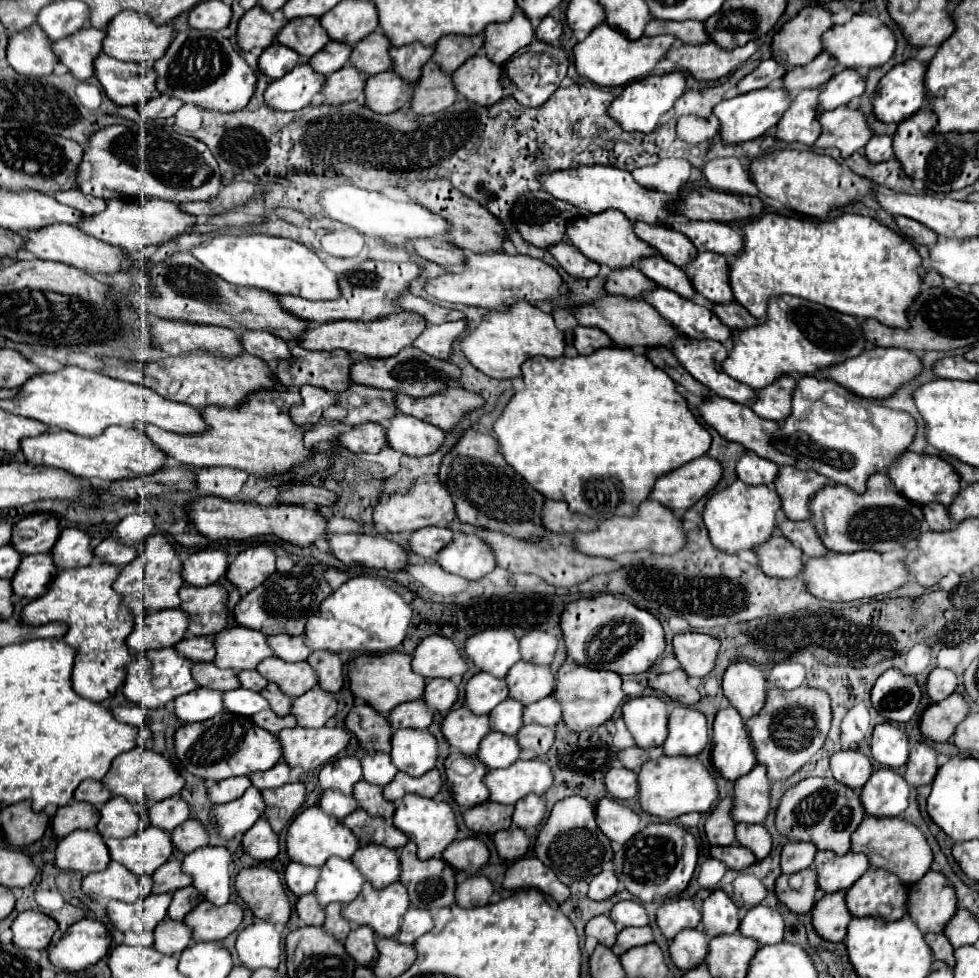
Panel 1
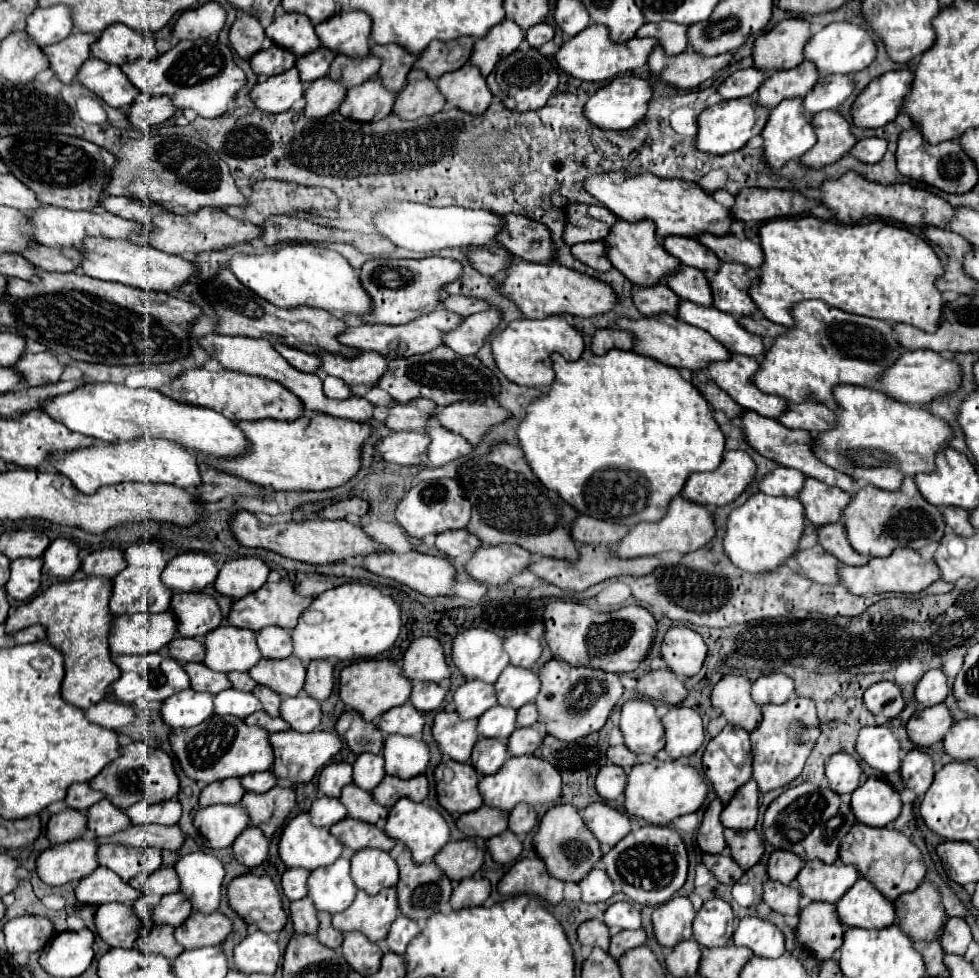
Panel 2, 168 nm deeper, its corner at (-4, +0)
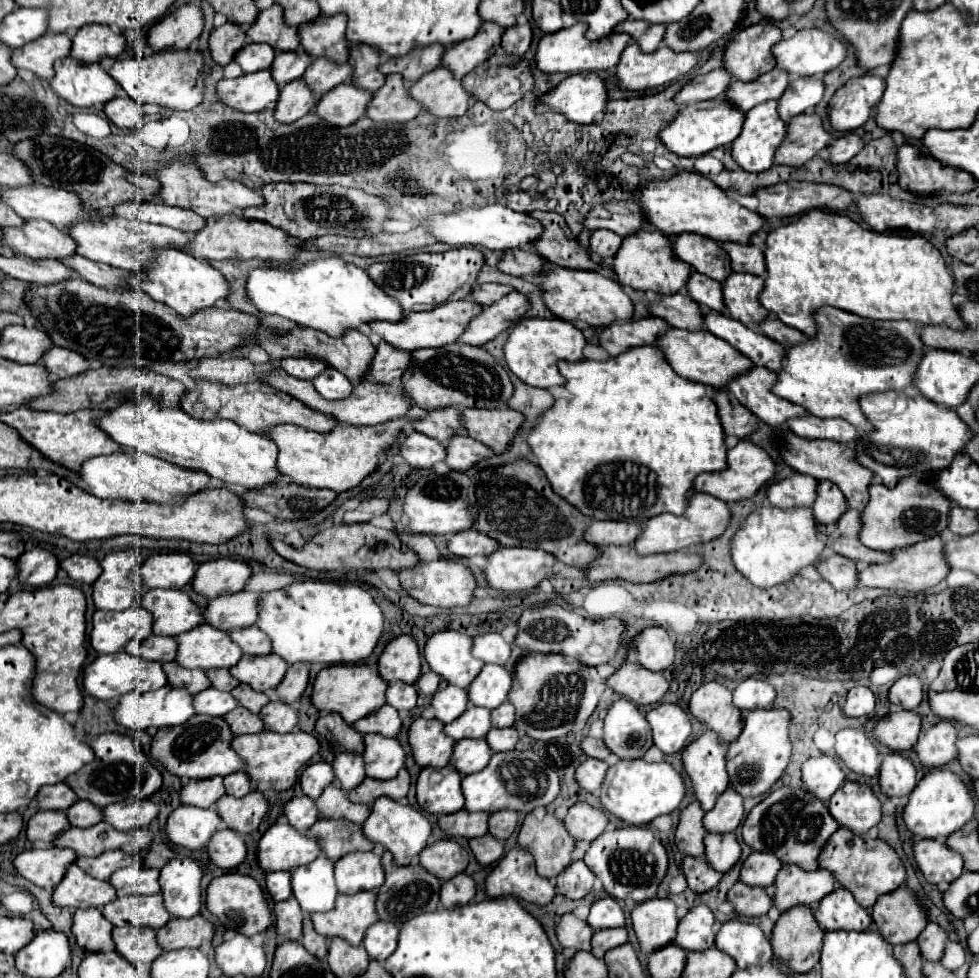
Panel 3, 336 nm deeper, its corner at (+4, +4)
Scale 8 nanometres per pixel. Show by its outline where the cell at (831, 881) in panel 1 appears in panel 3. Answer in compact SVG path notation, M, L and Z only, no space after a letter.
M783 865L777 879L775 879L777 891L775 891L775 905L779 911L787 911L789 907L795 905L817 905L821 897L829 895L835 889L835 877L827 869L815 869L815 871L805 871L797 865Z

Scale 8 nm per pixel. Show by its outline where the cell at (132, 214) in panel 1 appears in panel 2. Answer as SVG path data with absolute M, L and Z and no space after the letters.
M201 209L189 217L175 215L175 213L165 213L161 217L153 219L155 233L147 237L135 237L133 243L149 243L159 251L171 253L171 255L199 255L203 251L221 251L225 247L233 245L243 245L243 243L253 243L255 239L261 237L261 229L257 225L237 221L229 217L221 209Z

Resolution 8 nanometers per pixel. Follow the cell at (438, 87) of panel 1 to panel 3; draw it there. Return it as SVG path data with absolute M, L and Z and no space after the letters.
M393 73L387 75L381 91L373 95L373 101L367 107L367 117L373 117L375 121L405 123L409 119L415 119L421 109L421 103L409 95L403 75Z

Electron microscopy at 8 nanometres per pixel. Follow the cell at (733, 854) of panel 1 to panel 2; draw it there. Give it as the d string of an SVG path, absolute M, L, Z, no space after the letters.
M705 853L701 857L701 861L713 873L713 877L723 885L735 885L743 875L741 867L733 861L733 857L729 853L717 853L717 855Z

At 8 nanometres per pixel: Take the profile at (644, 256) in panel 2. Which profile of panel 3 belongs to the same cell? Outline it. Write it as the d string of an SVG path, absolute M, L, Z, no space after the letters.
M639 229L639 231L627 235L623 239L617 255L613 257L613 269L615 269L621 285L627 285L631 289L641 289L641 291L655 291L661 295L681 291L685 287L685 281L691 271L691 267L673 253L669 237L665 237L653 229Z

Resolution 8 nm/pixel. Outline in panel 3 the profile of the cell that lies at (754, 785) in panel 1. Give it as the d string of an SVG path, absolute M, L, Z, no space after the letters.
M729 787L721 799L717 799L717 805L703 817L703 825L707 831L717 833L729 833L735 831L743 821L743 797Z

